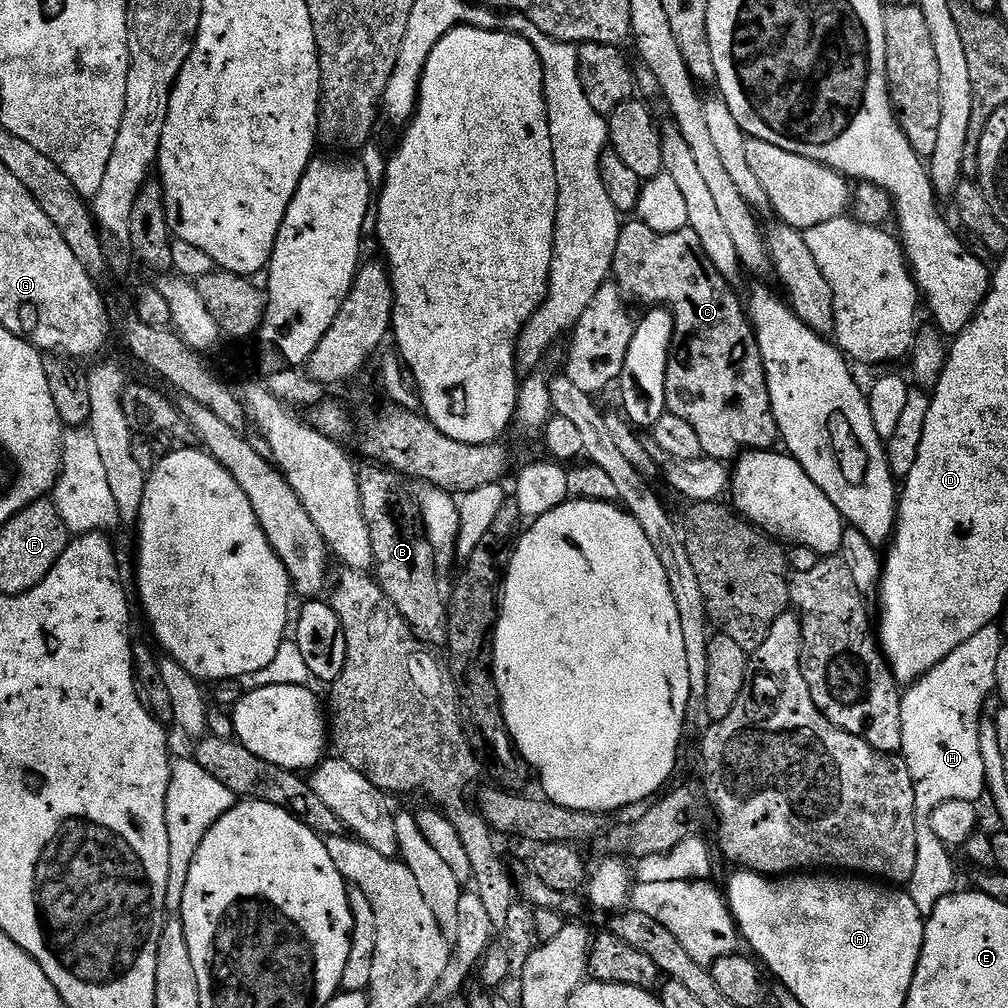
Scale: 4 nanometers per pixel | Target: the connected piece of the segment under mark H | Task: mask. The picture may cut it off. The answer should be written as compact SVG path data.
M992 625L990 627L983 627L978 633L974 634L973 638L968 638L966 642L958 646L956 650L952 651L946 656L936 666L933 670L927 672L926 675L921 676L915 684L911 685L901 695L900 705L902 706L902 746L900 747L900 752L902 753L902 758L906 762L906 766L910 770L910 778L914 782L914 798L916 799L916 819L920 821L916 825L916 837L918 838L918 862L914 865L914 874L912 879L908 881L906 885L906 891L909 896L914 898L914 906L918 906L918 910L921 914L930 914L934 910L934 906L938 906L938 902L942 902L942 898L951 896L953 892L957 891L958 884L956 884L956 868L952 865L952 856L950 853L949 845L943 844L938 838L938 834L934 834L932 829L931 821L932 812L936 808L942 806L942 802L950 802L951 800L971 800L973 802L979 801L979 796L985 795L985 783L983 774L983 764L982 755L979 754L979 742L980 742L980 723L984 719L984 704L991 694L995 691L996 678L997 678L997 668L998 668L998 656L1001 654L1001 650L1004 647L1004 641L1002 641L1002 634L998 630L997 625Z

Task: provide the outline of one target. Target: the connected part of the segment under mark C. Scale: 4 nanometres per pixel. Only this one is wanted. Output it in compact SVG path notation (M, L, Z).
M638 218L633 219L633 224L625 223L620 229L618 246L616 247L614 262L612 263L612 276L615 283L619 284L620 290L625 297L632 299L633 296L634 299L641 300L644 306L663 306L669 309L672 315L676 317L676 325L672 335L674 351L668 357L668 369L666 370L667 411L678 414L678 418L686 418L686 422L690 422L690 426L694 426L695 432L698 433L698 439L702 441L704 455L715 460L728 462L749 450L771 449L775 445L772 443L777 443L780 440L780 431L770 406L770 394L766 386L764 363L762 362L760 347L756 341L756 334L752 331L752 321L748 318L748 313L741 297L740 300L736 297L737 289L733 285L728 284L726 278L722 278L722 274L718 274L718 270L714 270L714 262L710 262L706 250L702 248L702 242L698 239L698 234L694 234L694 230L690 227L678 230L674 234L658 234L658 230L650 230L650 226L646 226Z

